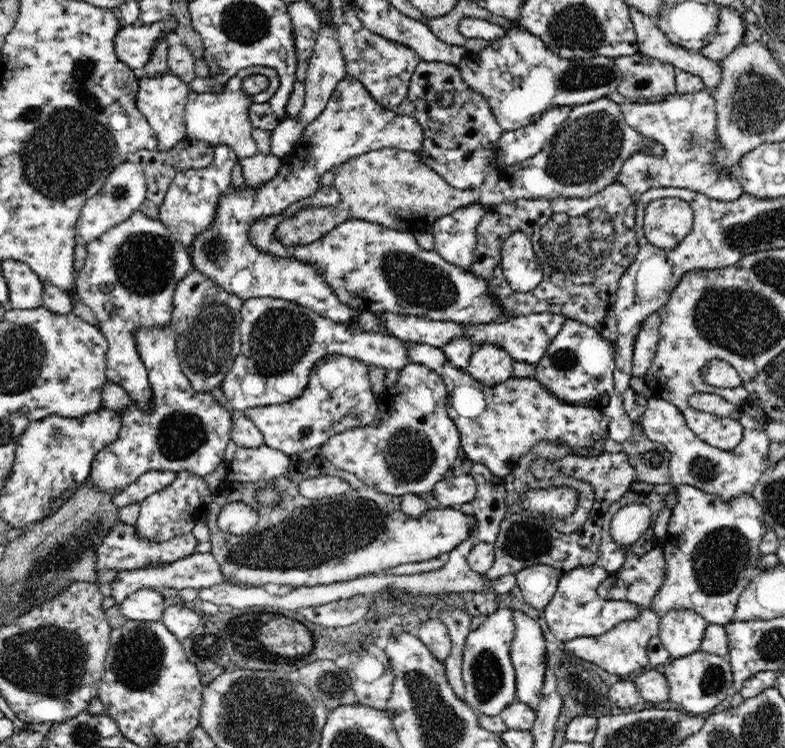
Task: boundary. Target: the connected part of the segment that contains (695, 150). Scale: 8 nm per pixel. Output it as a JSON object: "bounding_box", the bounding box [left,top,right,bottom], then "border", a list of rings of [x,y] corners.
{"bounding_box":[616,90,743,204],"border":[[[710,90],[684,94],[675,92],[658,102],[628,100],[620,108],[625,121],[636,132],[651,138],[655,144],[661,144],[664,149],[662,156],[636,151],[621,168],[616,182],[630,192],[635,204],[644,192],[660,187],[690,189],[722,202],[732,202],[742,196],[743,189],[737,178],[729,176],[729,172],[717,170],[714,154],[718,142],[717,112]]]}

